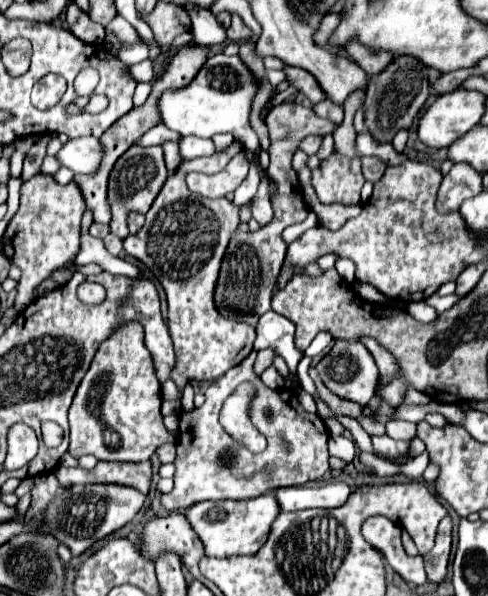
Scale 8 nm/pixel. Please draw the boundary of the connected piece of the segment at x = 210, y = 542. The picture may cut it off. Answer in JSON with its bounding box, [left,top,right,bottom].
[186,494,280,558]

